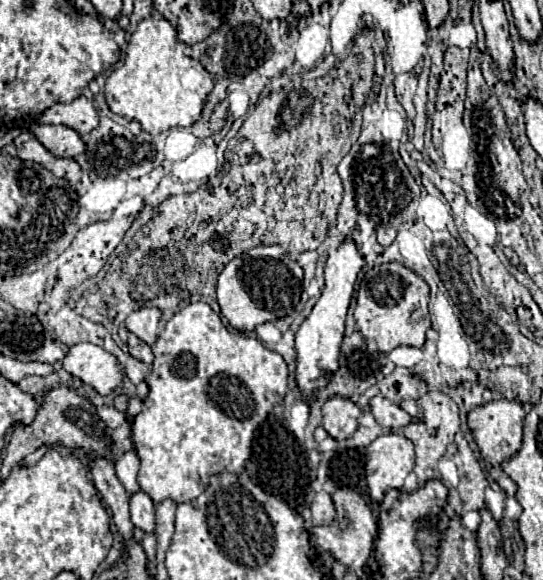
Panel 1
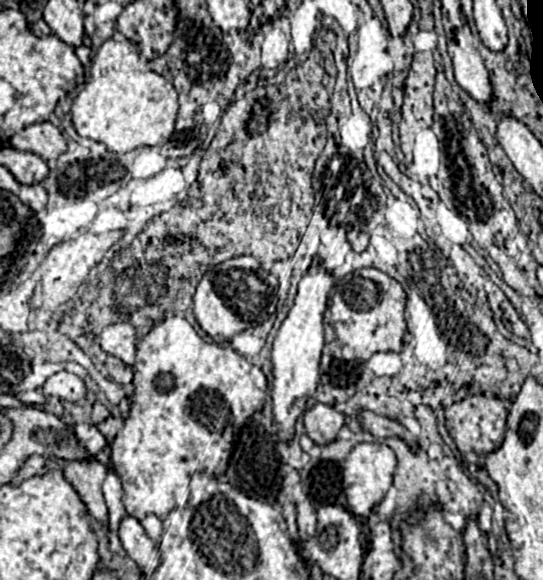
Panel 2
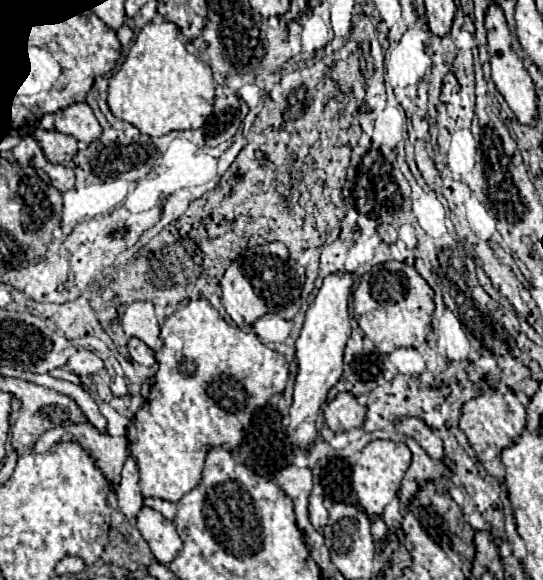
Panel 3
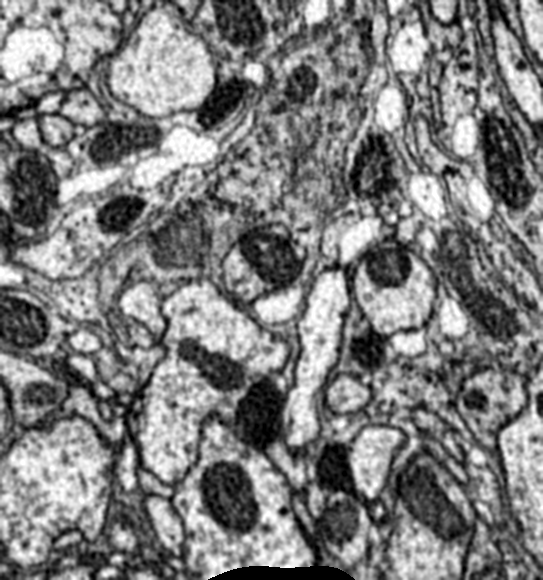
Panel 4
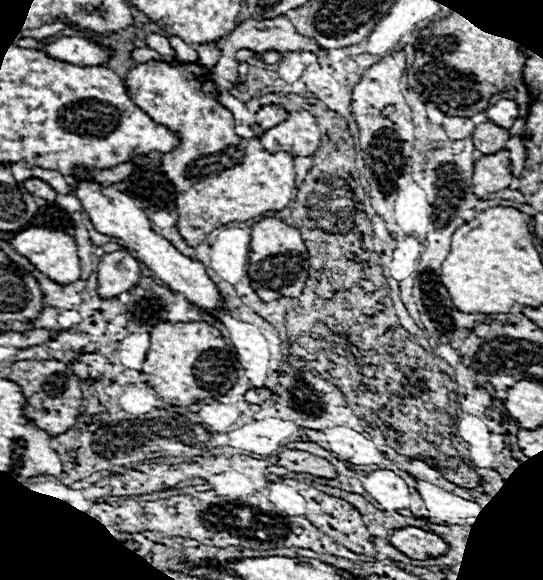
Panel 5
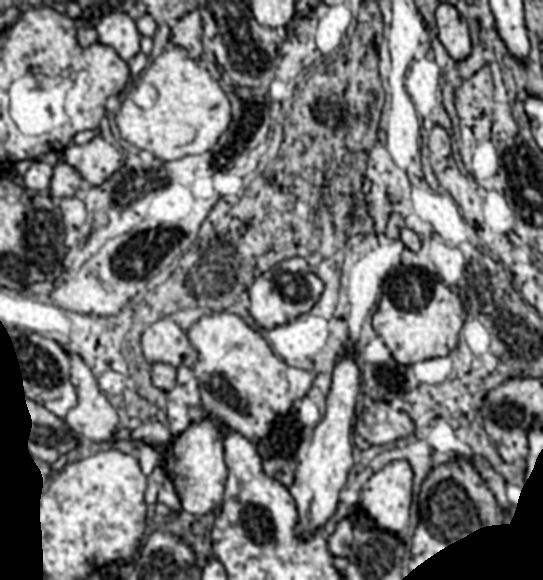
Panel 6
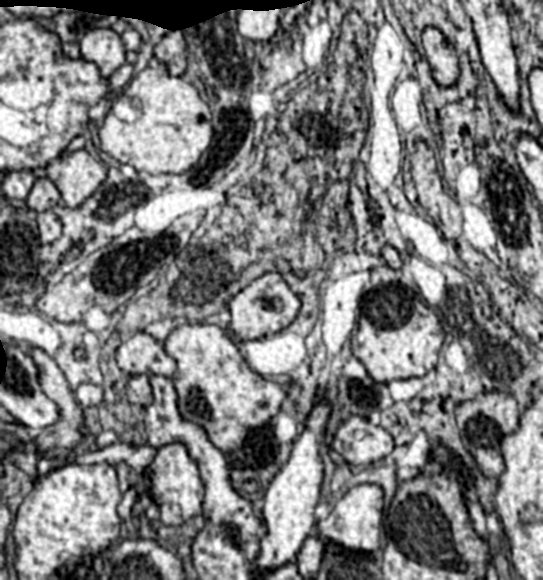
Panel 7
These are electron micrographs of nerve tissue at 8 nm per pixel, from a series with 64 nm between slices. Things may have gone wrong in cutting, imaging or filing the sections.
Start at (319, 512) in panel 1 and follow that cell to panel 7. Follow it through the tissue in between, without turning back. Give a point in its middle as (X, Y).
(310, 557)

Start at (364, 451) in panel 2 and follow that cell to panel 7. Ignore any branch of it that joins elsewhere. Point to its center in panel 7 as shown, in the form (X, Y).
(356, 523)

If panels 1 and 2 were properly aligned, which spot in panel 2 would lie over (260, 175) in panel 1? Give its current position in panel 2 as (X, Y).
(229, 188)

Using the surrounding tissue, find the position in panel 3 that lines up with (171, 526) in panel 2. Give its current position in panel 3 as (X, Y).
(185, 509)

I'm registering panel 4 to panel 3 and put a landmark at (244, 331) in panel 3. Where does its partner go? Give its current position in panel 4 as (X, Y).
(244, 312)

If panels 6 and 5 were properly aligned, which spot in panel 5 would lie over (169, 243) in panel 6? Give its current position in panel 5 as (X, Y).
(380, 189)

